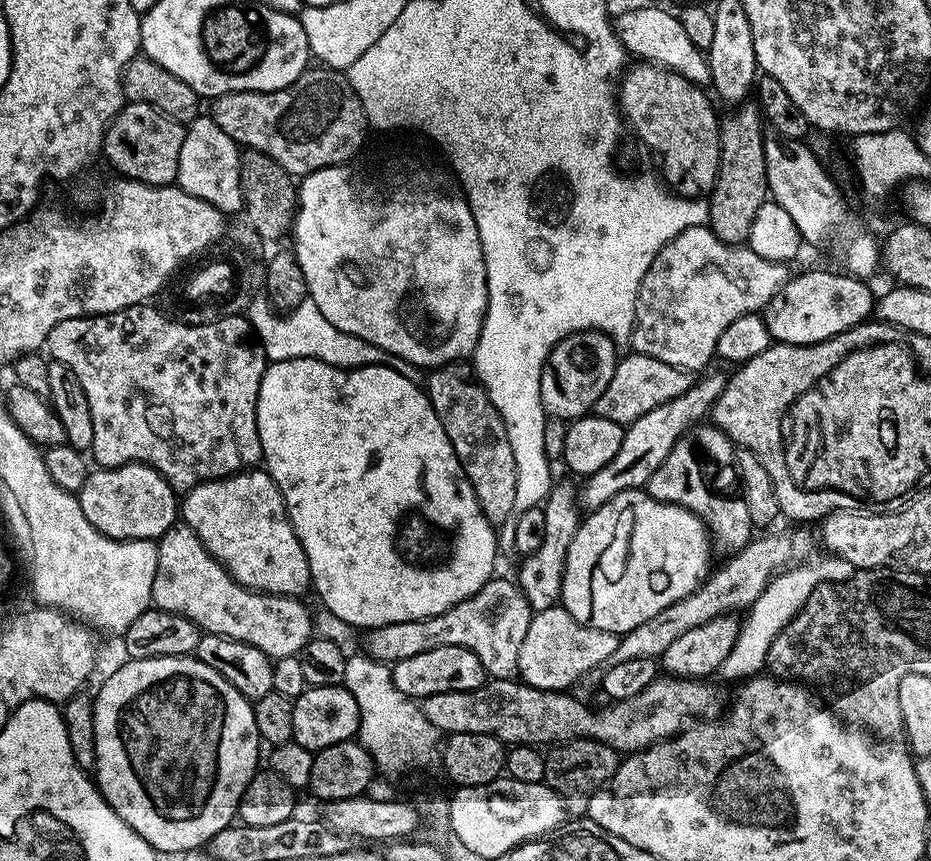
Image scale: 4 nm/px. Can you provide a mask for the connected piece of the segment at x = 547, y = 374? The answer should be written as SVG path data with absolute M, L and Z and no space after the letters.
M586 330L562 338L562 342L558 342L554 350L550 350L544 363L540 379L539 407L543 411L545 408L548 416L565 422L589 415L595 409L598 398L602 398L610 378L614 378L617 359L618 345L607 332Z

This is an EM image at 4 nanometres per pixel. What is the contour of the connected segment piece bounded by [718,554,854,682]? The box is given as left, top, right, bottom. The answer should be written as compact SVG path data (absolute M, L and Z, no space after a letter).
M831 554L823 557L825 560L816 560L813 564L800 564L789 567L787 570L772 577L766 590L747 609L740 625L740 633L734 642L734 650L722 658L722 666L718 669L718 676L724 680L743 682L759 673L767 665L770 642L782 634L782 630L796 615L798 610L810 598L812 591L820 584L834 584L838 580L849 580L853 574L853 566L841 556Z

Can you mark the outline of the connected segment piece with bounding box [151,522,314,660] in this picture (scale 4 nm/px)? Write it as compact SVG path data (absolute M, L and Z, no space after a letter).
M177 522L157 541L158 570L151 587L157 608L190 618L204 632L258 646L273 660L299 656L313 639L312 616L303 599L253 592L236 581L202 546L188 524Z

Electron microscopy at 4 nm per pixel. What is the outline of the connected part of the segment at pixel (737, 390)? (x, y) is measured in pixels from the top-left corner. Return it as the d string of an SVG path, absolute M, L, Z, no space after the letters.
M865 322L824 340L820 344L781 344L774 342L758 358L750 358L735 369L733 376L727 377L718 402L714 402L710 420L721 428L736 448L750 450L766 466L770 482L774 482L774 494L778 498L781 513L788 508L788 472L784 472L784 456L780 456L780 410L794 392L811 384L812 379L831 367L832 364L858 350L861 344L873 340L899 339L903 329L883 322Z

